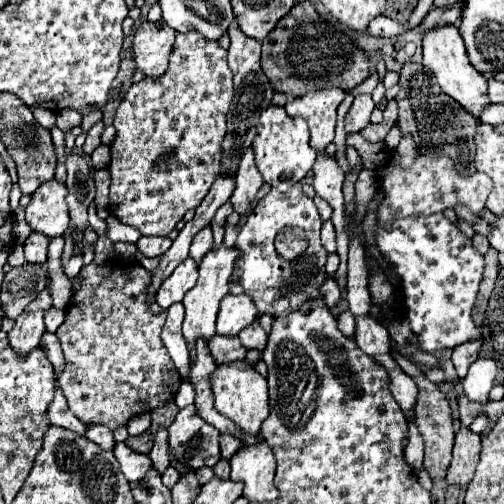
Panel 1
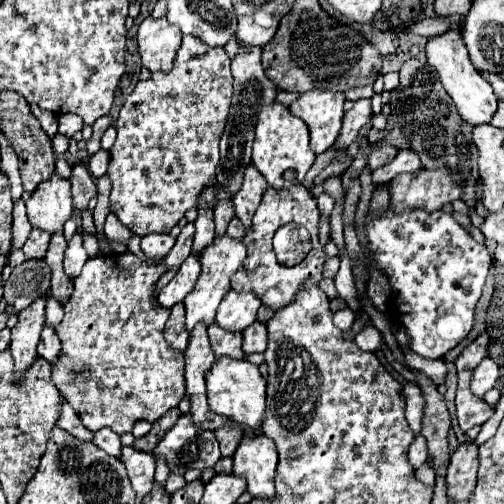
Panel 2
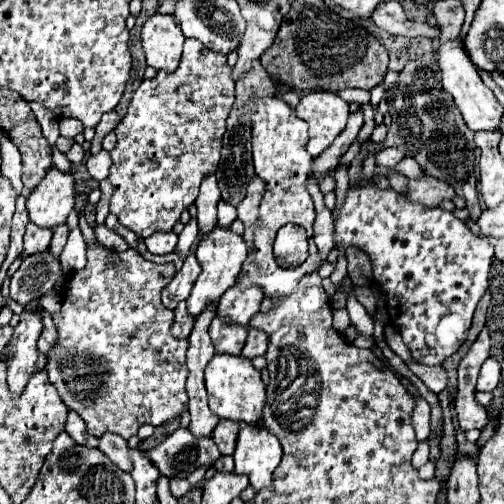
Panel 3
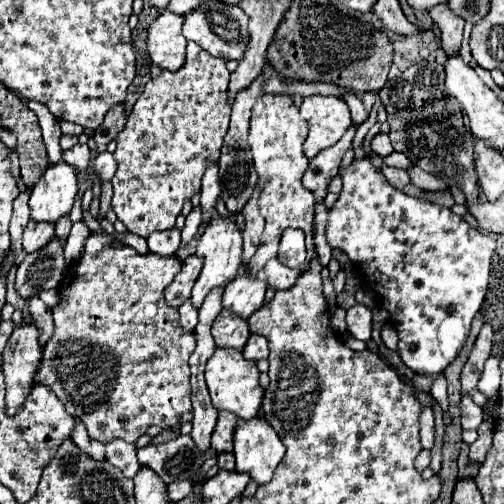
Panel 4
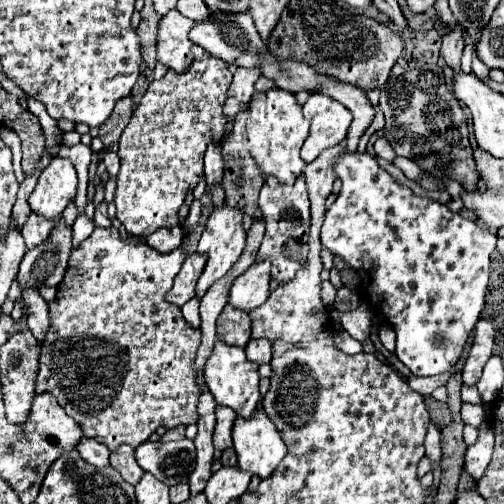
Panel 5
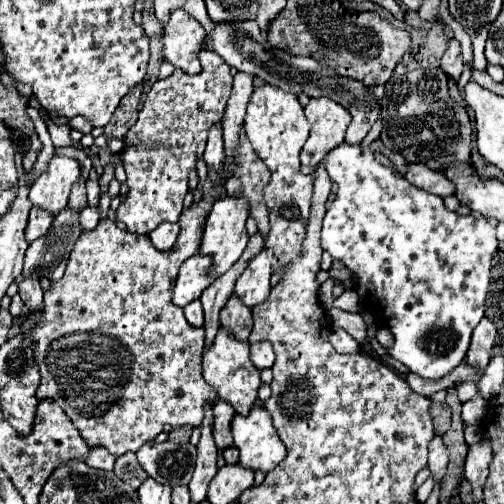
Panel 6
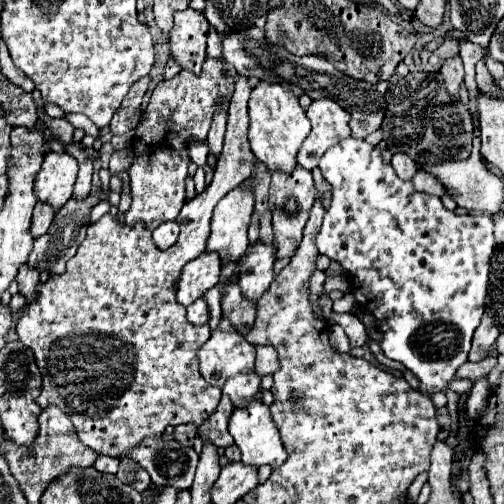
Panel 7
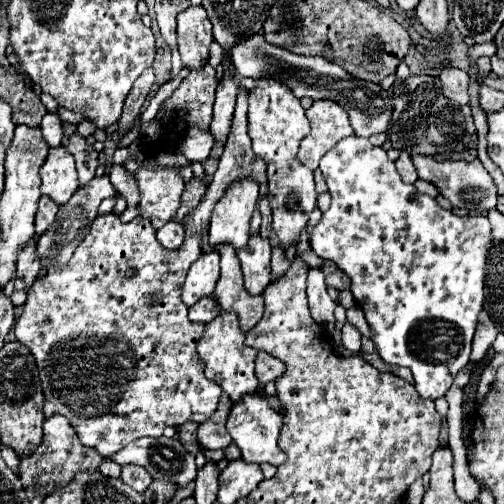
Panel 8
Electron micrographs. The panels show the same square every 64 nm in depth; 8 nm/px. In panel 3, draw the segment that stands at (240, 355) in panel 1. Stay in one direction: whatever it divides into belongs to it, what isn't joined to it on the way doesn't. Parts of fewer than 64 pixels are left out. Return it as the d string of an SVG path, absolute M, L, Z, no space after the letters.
M216 316L210 324L210 338L216 346L216 352L228 352L228 354L240 354L244 348L248 336L248 328L240 324L228 324L220 316Z

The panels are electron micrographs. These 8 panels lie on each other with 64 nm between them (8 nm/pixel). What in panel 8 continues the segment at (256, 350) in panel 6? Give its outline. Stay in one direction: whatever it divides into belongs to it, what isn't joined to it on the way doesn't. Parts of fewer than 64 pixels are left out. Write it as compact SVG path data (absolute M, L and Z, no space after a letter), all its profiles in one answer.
M266 352L258 354L256 360L256 376L260 380L260 386L268 384L268 382L276 382L286 370L286 364L282 360L276 360L274 356L268 356Z

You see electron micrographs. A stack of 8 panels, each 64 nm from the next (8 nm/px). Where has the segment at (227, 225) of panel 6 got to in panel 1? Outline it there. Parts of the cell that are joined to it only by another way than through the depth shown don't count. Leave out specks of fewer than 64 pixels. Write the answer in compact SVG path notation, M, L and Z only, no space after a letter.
M226 244L214 246L200 262L198 284L190 292L186 292L186 296L182 300L182 304L186 308L186 318L184 318L184 324L182 324L182 332L184 332L184 338L188 342L188 348L192 350L192 356L194 356L194 344L196 344L198 338L210 340L212 334L216 334L218 304L230 292L228 282L230 282L230 276L232 276L232 270L234 270L234 264L236 264L238 258L240 258L240 250L236 246L226 246Z

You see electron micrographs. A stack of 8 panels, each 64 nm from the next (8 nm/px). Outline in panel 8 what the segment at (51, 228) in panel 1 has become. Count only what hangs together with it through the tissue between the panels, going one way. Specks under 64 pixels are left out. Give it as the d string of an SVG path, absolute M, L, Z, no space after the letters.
M50 148L48 160L44 162L42 170L42 194L50 196L56 204L66 204L70 196L78 190L78 176L72 154L64 148Z

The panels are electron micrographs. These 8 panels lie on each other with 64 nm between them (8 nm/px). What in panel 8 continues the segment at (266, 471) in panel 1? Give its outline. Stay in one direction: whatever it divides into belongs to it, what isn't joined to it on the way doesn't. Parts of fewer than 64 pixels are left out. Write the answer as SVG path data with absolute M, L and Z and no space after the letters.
M264 394L244 396L240 404L234 404L228 414L226 428L234 444L240 448L244 462L256 462L256 464L268 462L268 464L280 466L286 460L286 456L278 448L278 432L282 428L282 414L268 404L268 398Z

